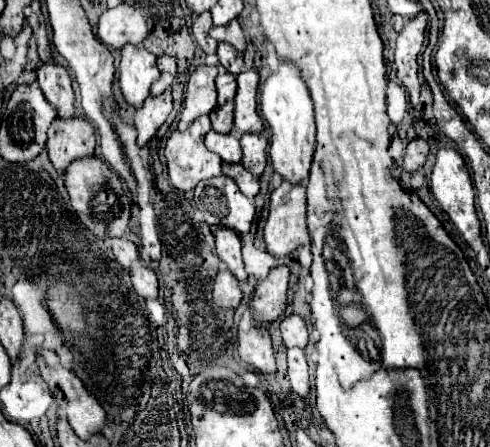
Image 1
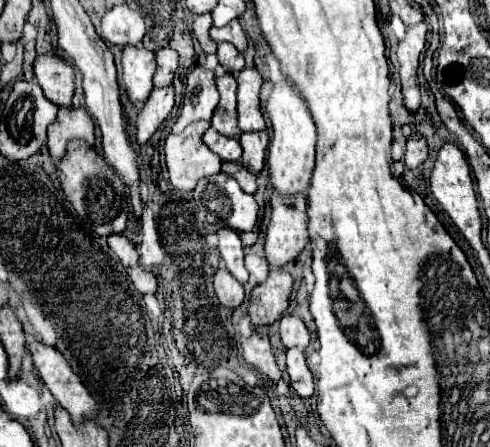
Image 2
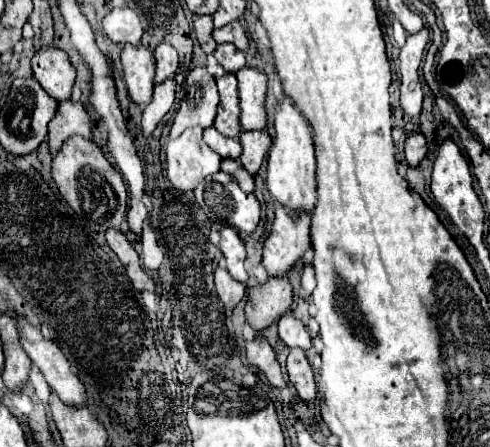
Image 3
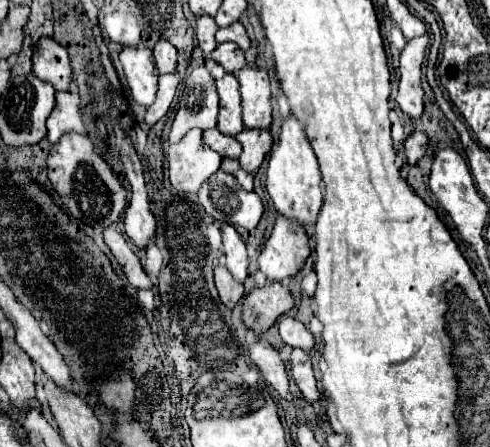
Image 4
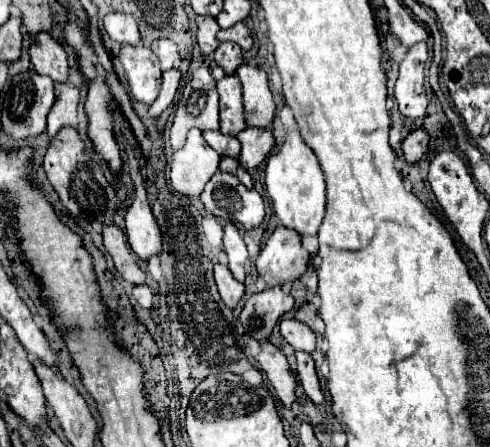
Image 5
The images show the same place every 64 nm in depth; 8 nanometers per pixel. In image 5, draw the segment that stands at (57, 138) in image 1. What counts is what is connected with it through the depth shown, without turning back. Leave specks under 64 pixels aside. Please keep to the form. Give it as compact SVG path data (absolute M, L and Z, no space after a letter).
M70 82L56 84L56 102L48 114L48 128L50 136L56 136L62 126L78 126L76 108L78 108L78 88Z

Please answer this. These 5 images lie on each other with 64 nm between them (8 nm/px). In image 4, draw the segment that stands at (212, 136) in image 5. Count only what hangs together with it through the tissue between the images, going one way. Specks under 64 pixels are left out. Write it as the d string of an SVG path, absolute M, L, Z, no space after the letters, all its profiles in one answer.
M216 128L214 130L204 130L204 142L212 150L216 150L222 158L238 158L240 152L242 152L242 146L240 146L240 142L236 138L224 136Z

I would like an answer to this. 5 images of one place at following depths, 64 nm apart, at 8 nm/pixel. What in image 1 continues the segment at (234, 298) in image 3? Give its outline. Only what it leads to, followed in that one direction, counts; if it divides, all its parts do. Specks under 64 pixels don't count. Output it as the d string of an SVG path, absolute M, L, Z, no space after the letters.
M220 270L214 278L214 304L222 308L238 308L242 302L242 290L238 286L238 280L228 272Z

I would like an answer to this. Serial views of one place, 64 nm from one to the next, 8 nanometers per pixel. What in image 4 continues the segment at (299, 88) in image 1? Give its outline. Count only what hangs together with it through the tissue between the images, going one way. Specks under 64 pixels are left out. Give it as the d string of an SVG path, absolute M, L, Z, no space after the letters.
M290 116L282 122L280 132L280 144L270 152L268 158L268 170L266 170L266 190L278 210L278 214L296 220L304 228L310 228L316 224L322 200L324 200L324 182L320 176L318 160L314 156L314 150L310 142L304 136L302 124Z

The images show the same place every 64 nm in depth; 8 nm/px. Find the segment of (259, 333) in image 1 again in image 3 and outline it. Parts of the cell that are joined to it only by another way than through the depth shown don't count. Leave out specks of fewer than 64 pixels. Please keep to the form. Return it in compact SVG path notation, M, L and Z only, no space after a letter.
M254 338L252 342L246 342L246 358L252 366L256 366L272 386L276 388L284 388L284 376L282 376L282 368L276 360L276 354L272 350L272 346L262 338Z

